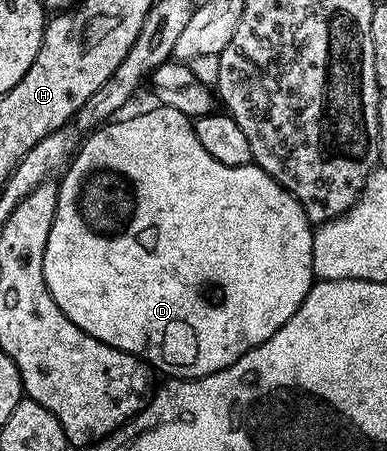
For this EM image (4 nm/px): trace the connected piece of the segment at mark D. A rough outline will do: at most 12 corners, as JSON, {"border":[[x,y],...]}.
{"border":[[159,105],[81,142],[44,276],[164,377],[294,317],[314,227]]}

